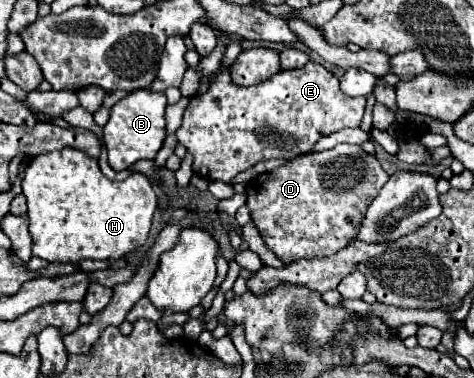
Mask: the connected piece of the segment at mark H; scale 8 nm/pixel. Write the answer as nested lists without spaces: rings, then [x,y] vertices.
[[[74,148],[40,154],[30,160],[22,180],[28,200],[32,254],[48,262],[82,262],[122,258],[140,248],[150,232],[158,198],[150,180],[132,172],[126,180],[106,178],[96,158]]]

